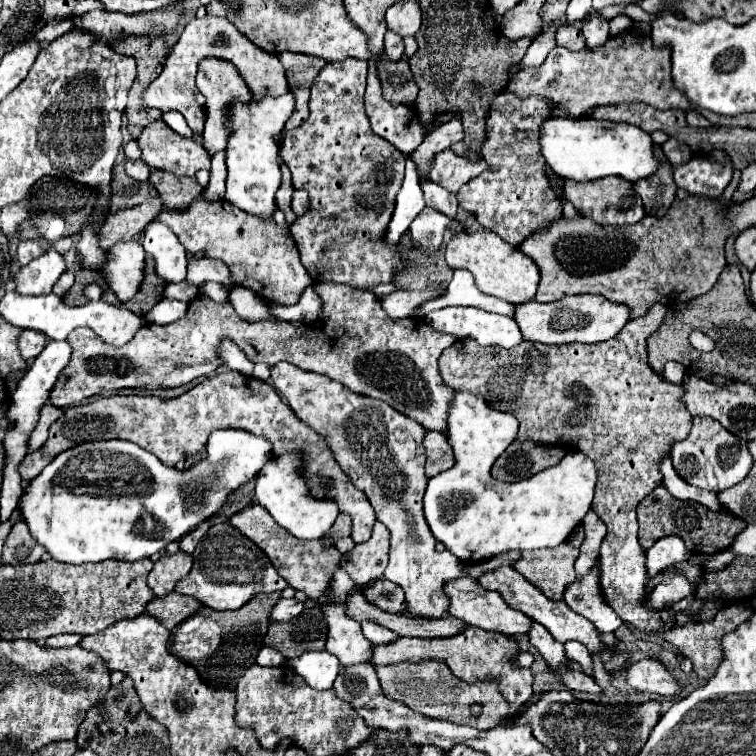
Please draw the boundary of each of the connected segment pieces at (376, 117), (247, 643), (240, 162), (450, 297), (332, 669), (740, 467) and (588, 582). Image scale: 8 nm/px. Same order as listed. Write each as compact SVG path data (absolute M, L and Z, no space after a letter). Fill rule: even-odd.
M377 57L369 59L369 77L367 77L367 91L363 101L367 109L367 117L371 121L371 131L391 145L395 145L401 153L413 153L423 141L423 127L419 125L419 117L415 109L405 105L393 105L383 99L381 85L375 71Z
M281 593L273 595L257 595L245 607L239 607L237 611L213 611L211 609L211 619L217 619L221 623L221 631L225 641L221 641L221 647L211 655L211 661L199 661L197 669L203 681L211 687L223 687L223 689L235 689L237 681L245 673L247 667L255 663L255 657L259 649L263 647L263 637L269 627L269 611L275 607L275 603L281 599Z
M281 95L281 97L263 97L261 103L233 103L229 109L227 127L231 129L233 137L227 143L227 195L225 199L233 205L237 205L243 211L249 211L251 215L271 219L273 207L275 207L275 193L281 183L281 171L279 171L279 145L275 143L275 135L279 135L291 117L295 109L295 97L293 95Z
M455 269L455 275L447 287L447 293L439 299L433 299L429 303L425 303L421 307L421 317L425 317L429 311L433 309L441 309L441 307L451 307L451 305L469 305L469 307L477 307L483 311L491 311L491 313L499 313L499 315L513 315L513 307L507 301L501 301L497 297L491 295L483 295L473 281L473 275L465 269Z
M327 651L303 653L301 657L287 661L287 665L313 689L331 689L339 673L339 659Z
M693 417L693 429L689 437L673 445L671 459L681 479L685 479L687 483L695 487L715 491L715 493L741 483L745 475L749 475L751 465L753 465L753 457L749 455L747 441L731 435L711 417Z
M599 565L593 571L589 571L579 583L567 587L565 603L579 615L587 617L601 633L613 633L623 623L601 595Z

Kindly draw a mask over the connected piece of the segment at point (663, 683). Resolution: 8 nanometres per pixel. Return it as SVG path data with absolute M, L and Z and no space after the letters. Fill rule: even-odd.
M643 659L627 667L627 683L645 693L663 695L667 699L677 699L683 685L655 659Z

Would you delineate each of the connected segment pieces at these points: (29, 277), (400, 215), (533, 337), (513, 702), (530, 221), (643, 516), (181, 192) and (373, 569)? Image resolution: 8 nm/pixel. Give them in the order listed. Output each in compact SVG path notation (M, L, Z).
M49 249L19 269L15 277L15 289L21 291L21 295L47 295L65 271L67 265L63 255L55 249Z
M407 155L405 181L403 181L403 187L397 195L397 203L395 203L395 211L389 221L389 227L385 229L385 233L387 233L385 243L391 243L391 247L399 245L409 223L421 213L423 207L425 207L425 201L423 201L423 191L419 185L419 175L417 175L415 163Z
M577 295L565 297L555 303L537 303L535 299L515 305L513 319L521 327L521 335L525 341L545 343L545 345L561 345L561 343L594 344L615 337L625 323L629 321L629 307L611 303L601 295Z
M467 627L463 633L455 637L441 637L441 639L417 639L417 637L399 637L385 645L373 645L373 665L389 665L399 661L425 661L425 659L437 659L445 661L447 667L457 675L457 679L463 679L465 683L475 681L495 681L499 685L499 691L509 703L509 715L515 715L523 703L527 703L533 695L533 673L527 667L515 665L515 657L521 653L521 647L517 641L505 633L497 631L485 631L479 627Z
M509 91L497 95L485 119L487 133L485 143L481 145L481 157L489 163L489 167L479 177L465 183L457 193L459 205L473 213L481 227L495 231L503 241L511 245L519 245L537 227L563 217L561 201L553 193L547 179L547 163L539 145L541 123L553 117L555 107L557 105L545 97L519 99Z
M663 485L657 487L649 497L645 497L639 503L637 519L639 519L639 543L645 551L649 547L653 547L653 543L657 539L667 537L667 535L677 535L683 539L683 543L687 545L687 549L693 555L717 553L717 551L729 549L733 539L739 535L739 531L747 527L747 523L743 519L737 519L733 515L715 513L693 501L679 501L673 495L669 495L669 491Z
M151 171L149 183L159 191L163 199L163 209L181 211L181 207L189 207L193 199L203 191L195 177L177 177L167 171Z
M375 521L371 539L361 545L355 545L353 551L345 553L341 559L341 567L357 583L379 579L383 577L383 571L387 567L387 551L389 551L389 529L383 523Z

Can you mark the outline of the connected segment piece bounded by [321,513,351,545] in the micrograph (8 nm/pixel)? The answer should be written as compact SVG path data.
M339 515L337 517L337 521L335 521L335 525L331 527L331 531L321 539L325 545L331 545L331 543L335 543L337 539L341 539L341 537L347 537L347 535L351 535L351 519L347 517L347 515Z

